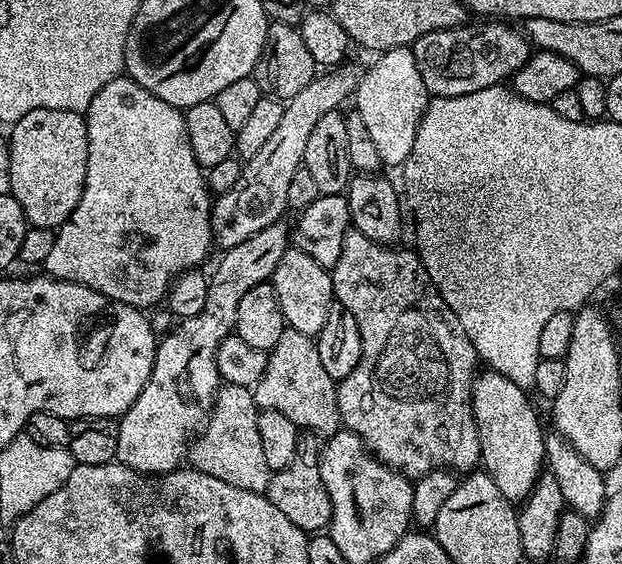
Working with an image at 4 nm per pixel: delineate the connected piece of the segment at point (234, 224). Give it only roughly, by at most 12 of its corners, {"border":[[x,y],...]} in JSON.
{"border":[[350,62],[285,100],[272,138],[213,200],[219,248],[287,214],[288,185],[324,113],[360,85]]}

